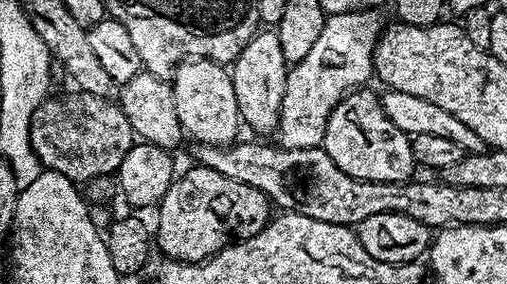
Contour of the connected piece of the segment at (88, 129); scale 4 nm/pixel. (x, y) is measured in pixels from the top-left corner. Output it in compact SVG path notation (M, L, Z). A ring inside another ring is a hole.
M72 91L62 97L50 95L31 119L33 150L45 169L67 175L74 183L88 183L96 177L116 174L127 151L135 143L135 134L120 104L109 97Z

